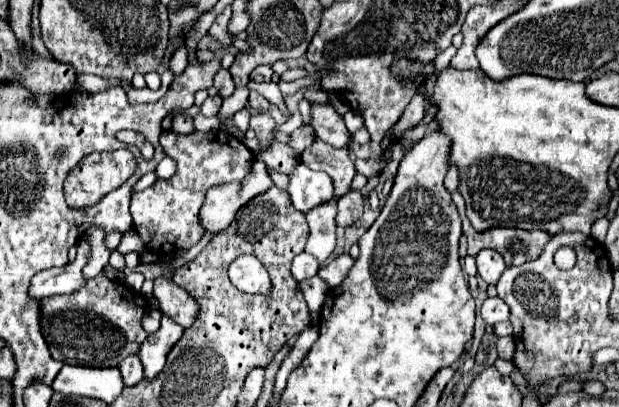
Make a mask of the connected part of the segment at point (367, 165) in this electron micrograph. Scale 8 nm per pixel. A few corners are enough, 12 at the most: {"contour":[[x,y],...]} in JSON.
{"contour":[[390,147],[384,149],[382,161],[356,159],[357,173],[373,177],[382,173],[390,158]]}

